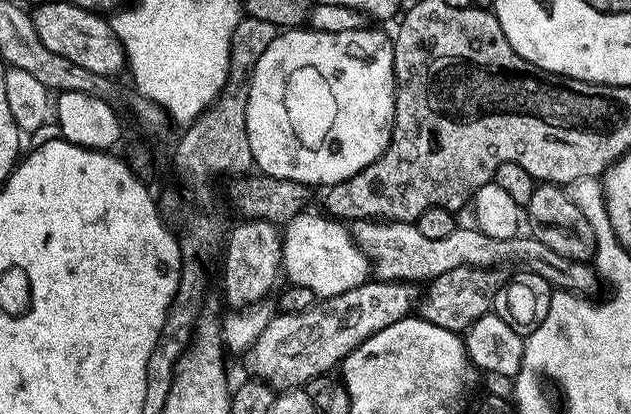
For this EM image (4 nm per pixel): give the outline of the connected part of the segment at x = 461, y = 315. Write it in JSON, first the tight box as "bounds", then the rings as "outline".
{"bounds":[416,267,508,335],"outline":[[[456,267],[452,271],[444,271],[444,275],[435,277],[425,286],[416,306],[422,320],[436,323],[436,327],[444,327],[448,331],[462,335],[466,328],[480,315],[491,312],[496,299],[496,291],[500,291],[506,282],[508,273],[505,268],[481,269],[480,267]]]}

